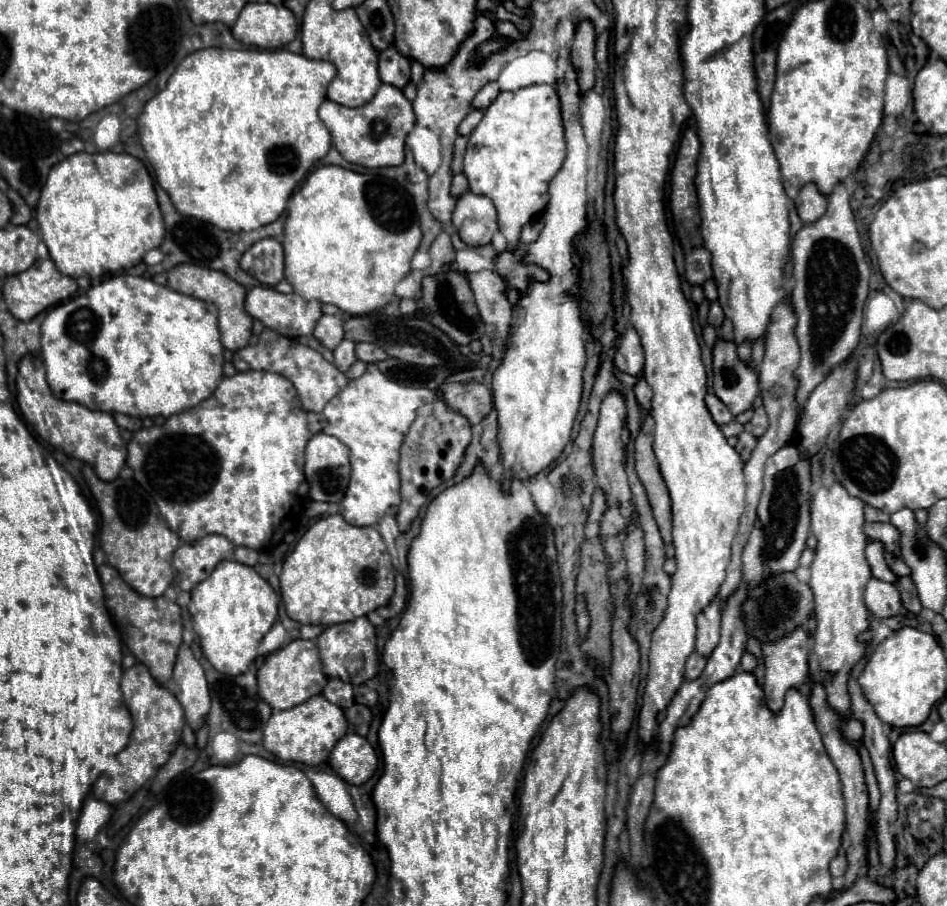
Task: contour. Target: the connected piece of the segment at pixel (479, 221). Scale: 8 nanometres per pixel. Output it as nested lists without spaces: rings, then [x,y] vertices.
[[[465,191],[457,199],[457,207],[453,211],[453,225],[467,245],[477,247],[491,243],[493,233],[499,229],[493,201],[489,201],[489,197],[485,195]]]

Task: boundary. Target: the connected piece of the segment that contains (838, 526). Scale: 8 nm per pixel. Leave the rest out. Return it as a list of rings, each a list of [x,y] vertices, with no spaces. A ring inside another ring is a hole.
[[[835,481],[831,487],[819,487],[811,499],[811,533],[817,537],[817,549],[815,549],[815,559],[811,563],[811,579],[809,579],[809,587],[815,597],[815,615],[817,615],[813,651],[821,659],[819,667],[831,673],[831,681],[825,685],[827,695],[829,695],[829,703],[839,713],[839,717],[843,721],[843,733],[845,733],[845,737],[849,737],[849,741],[853,741],[853,745],[855,745],[855,741],[861,739],[861,721],[857,721],[849,709],[847,677],[849,677],[849,671],[853,669],[853,665],[865,655],[865,647],[867,647],[865,643],[861,643],[857,639],[857,635],[869,627],[869,623],[867,623],[869,611],[867,611],[863,593],[865,593],[867,581],[871,579],[871,569],[865,559],[867,537],[863,533],[863,523],[865,523],[863,507],[865,507],[865,503],[859,497],[851,497],[839,481]]]

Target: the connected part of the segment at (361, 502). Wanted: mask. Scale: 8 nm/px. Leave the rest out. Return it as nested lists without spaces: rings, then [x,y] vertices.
[[[375,363],[367,371],[347,383],[323,409],[327,419],[327,433],[337,437],[351,451],[351,481],[343,501],[341,515],[351,525],[377,525],[385,515],[399,511],[399,449],[409,431],[417,409],[439,401],[437,391],[427,387],[409,387],[385,377]]]

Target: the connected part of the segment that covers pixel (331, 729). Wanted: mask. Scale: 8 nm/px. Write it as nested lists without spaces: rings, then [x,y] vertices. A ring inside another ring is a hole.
[[[323,695],[311,697],[309,701],[295,705],[287,711],[273,711],[267,725],[263,727],[263,745],[281,761],[295,761],[305,765],[321,765],[331,755],[333,745],[347,733],[347,719],[343,711],[325,701]]]

